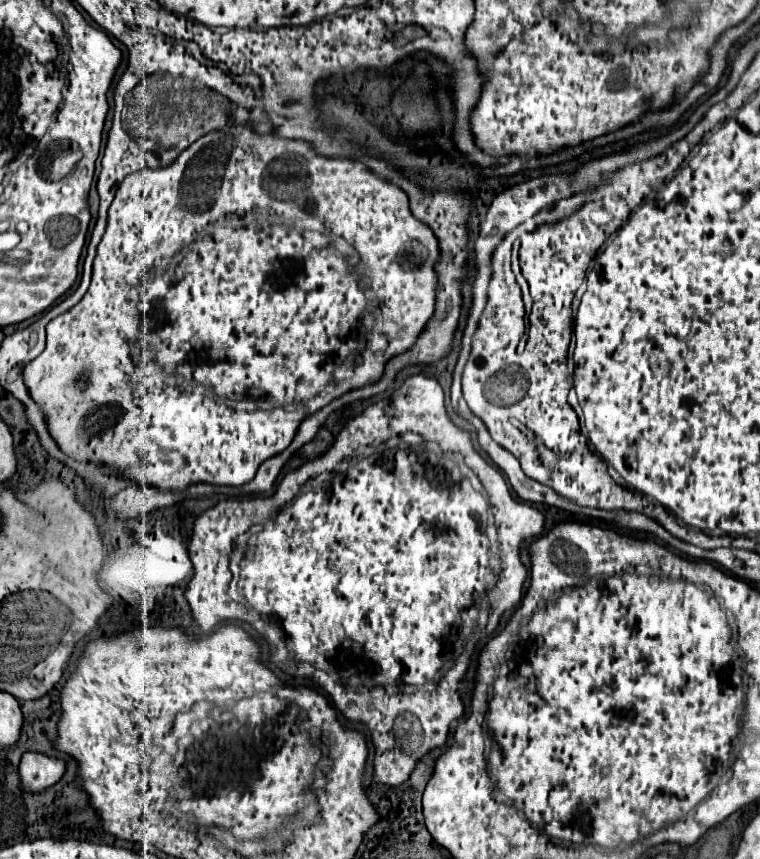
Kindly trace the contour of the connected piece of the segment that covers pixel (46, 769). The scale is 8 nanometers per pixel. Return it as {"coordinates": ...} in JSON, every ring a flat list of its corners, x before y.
{"coordinates":[[27,752,19,764,21,790,29,794,39,794,45,788,53,786,65,772,65,762,57,758,49,758,45,754]]}

